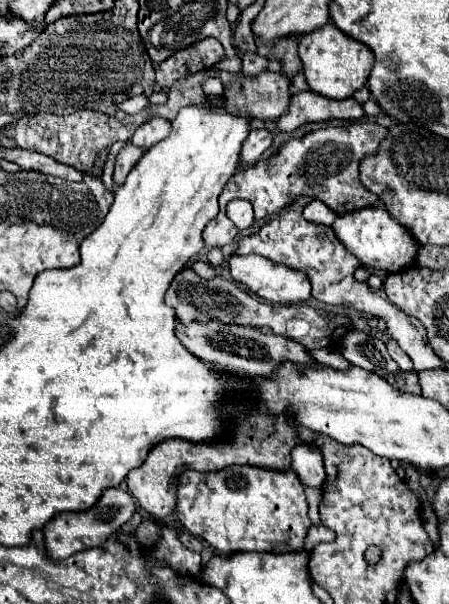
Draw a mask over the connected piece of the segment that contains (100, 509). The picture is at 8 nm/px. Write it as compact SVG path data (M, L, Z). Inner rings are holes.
M109 488L103 492L101 500L87 512L63 512L57 514L47 526L43 528L45 536L45 550L51 560L65 560L81 550L101 546L113 532L117 532L133 514L135 514L133 496L123 492L121 488Z

